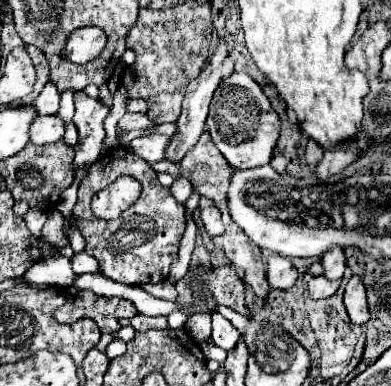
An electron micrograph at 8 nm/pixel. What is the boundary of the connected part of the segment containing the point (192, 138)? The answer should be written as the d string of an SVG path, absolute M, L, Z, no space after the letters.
M219 38L217 40L217 46L215 46L215 52L209 56L203 72L187 86L187 92L185 92L185 98L183 98L183 108L181 108L181 114L177 118L177 132L169 138L169 144L165 148L165 158L176 163L181 161L186 154L199 142L201 134L203 134L203 126L205 126L205 120L207 120L207 110L209 110L209 102L211 102L211 96L215 92L215 88L219 86L219 80L221 80L221 64L223 60L227 58L227 42L225 38Z

